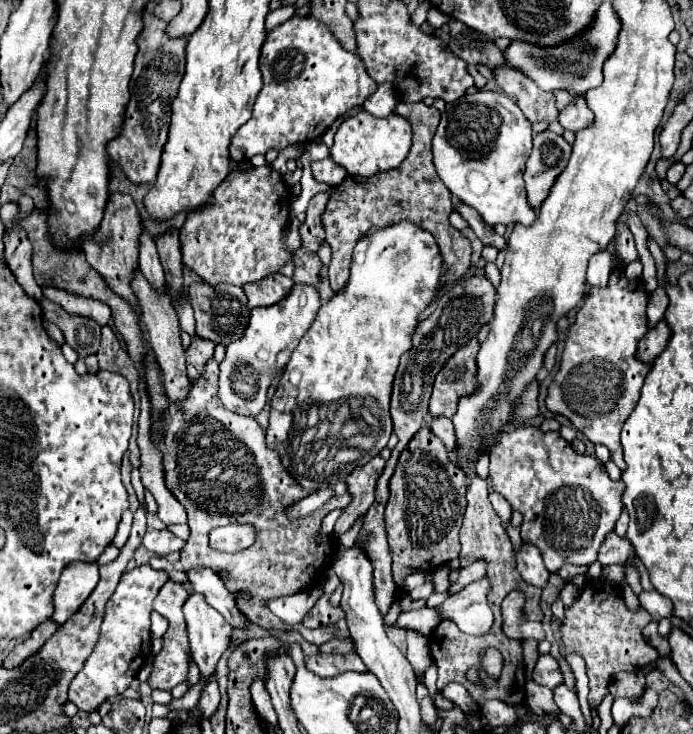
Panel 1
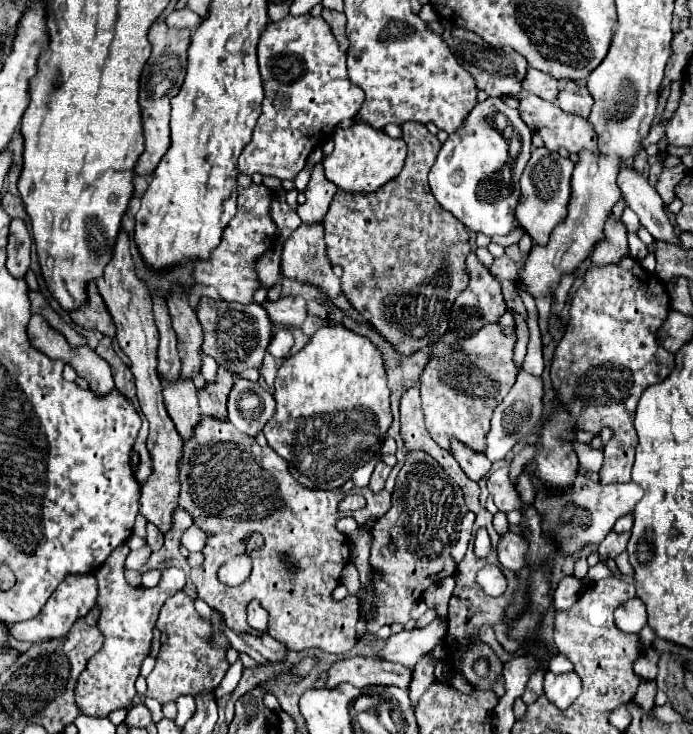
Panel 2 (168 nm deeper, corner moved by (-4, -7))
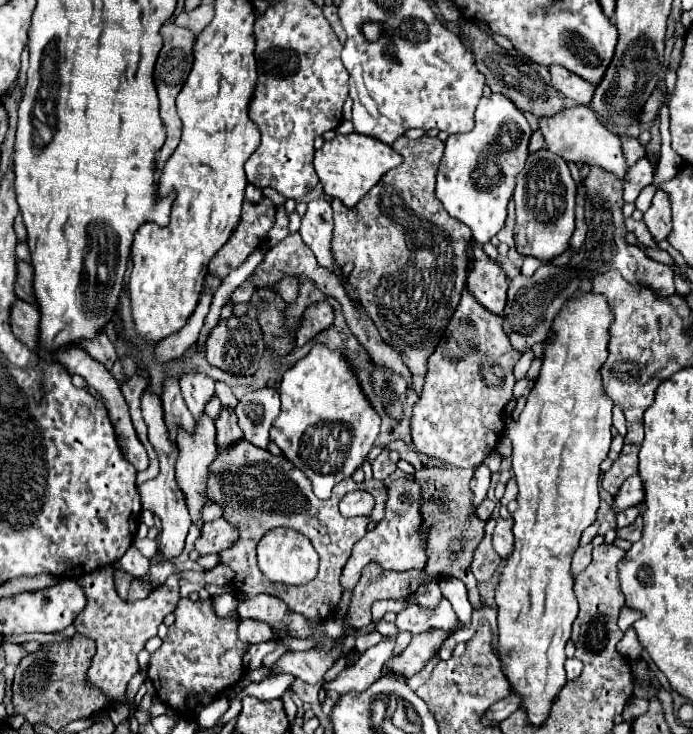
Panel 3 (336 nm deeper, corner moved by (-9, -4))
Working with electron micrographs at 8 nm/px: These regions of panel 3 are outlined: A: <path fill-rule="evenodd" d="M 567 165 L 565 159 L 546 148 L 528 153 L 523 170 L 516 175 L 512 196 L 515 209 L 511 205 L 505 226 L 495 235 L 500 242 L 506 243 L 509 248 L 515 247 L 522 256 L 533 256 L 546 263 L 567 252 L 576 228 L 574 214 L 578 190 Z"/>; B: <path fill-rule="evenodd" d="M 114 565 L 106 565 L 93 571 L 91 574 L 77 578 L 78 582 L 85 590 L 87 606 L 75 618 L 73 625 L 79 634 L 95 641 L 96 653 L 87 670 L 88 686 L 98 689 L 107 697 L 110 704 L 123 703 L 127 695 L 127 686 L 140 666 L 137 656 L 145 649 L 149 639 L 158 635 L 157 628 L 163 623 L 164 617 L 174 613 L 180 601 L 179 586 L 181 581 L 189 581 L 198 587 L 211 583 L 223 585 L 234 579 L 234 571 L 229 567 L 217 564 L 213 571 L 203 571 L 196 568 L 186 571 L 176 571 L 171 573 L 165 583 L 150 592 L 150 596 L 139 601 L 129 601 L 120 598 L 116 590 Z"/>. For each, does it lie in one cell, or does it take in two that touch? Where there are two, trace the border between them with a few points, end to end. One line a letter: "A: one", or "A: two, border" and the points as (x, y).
A: two, border (515, 209), (513, 235), (516, 247)
B: one

